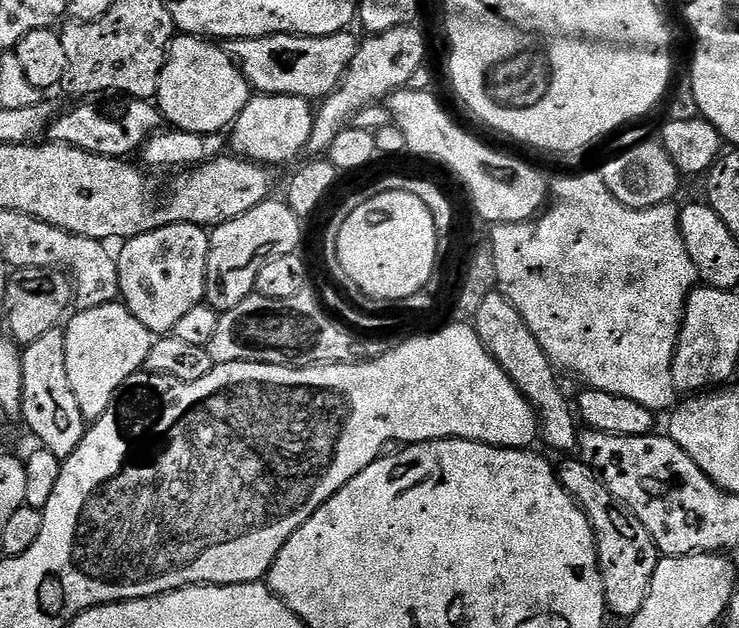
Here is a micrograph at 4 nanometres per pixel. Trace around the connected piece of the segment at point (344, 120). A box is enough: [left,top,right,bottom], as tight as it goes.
[307,24,428,158]

